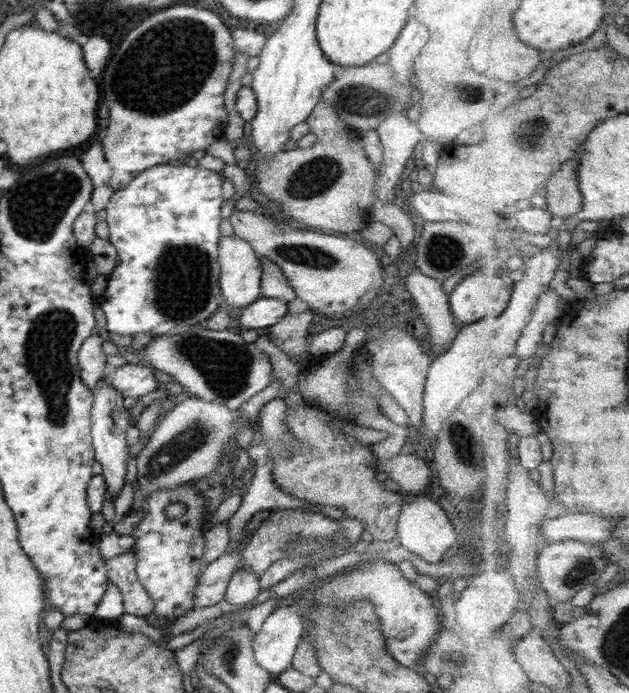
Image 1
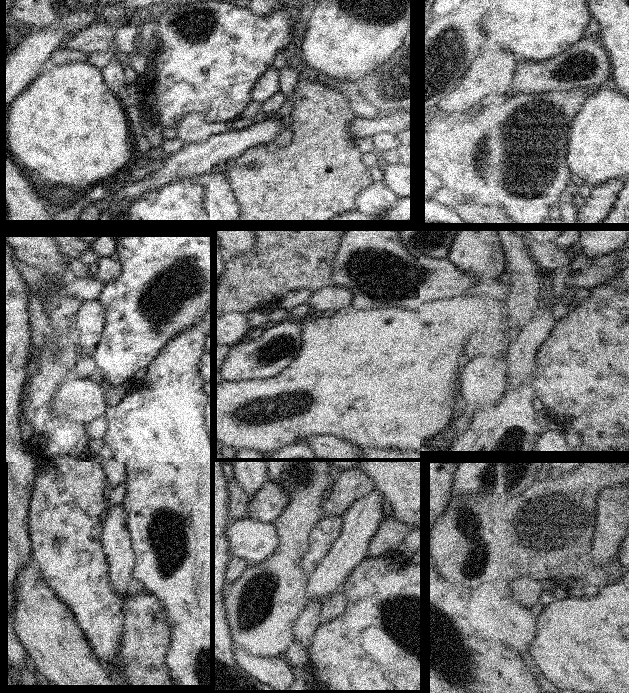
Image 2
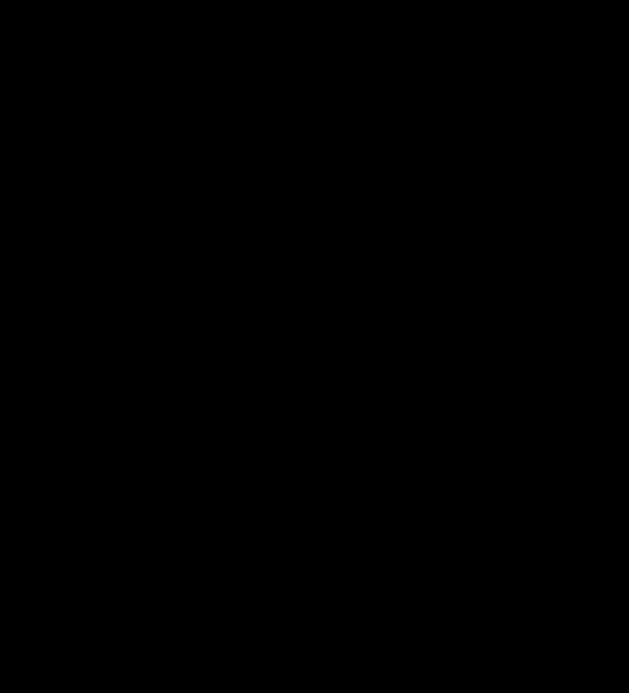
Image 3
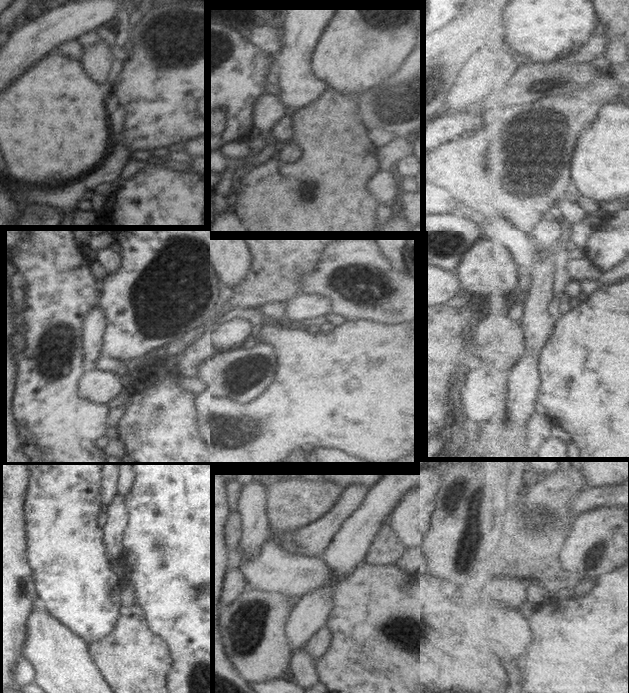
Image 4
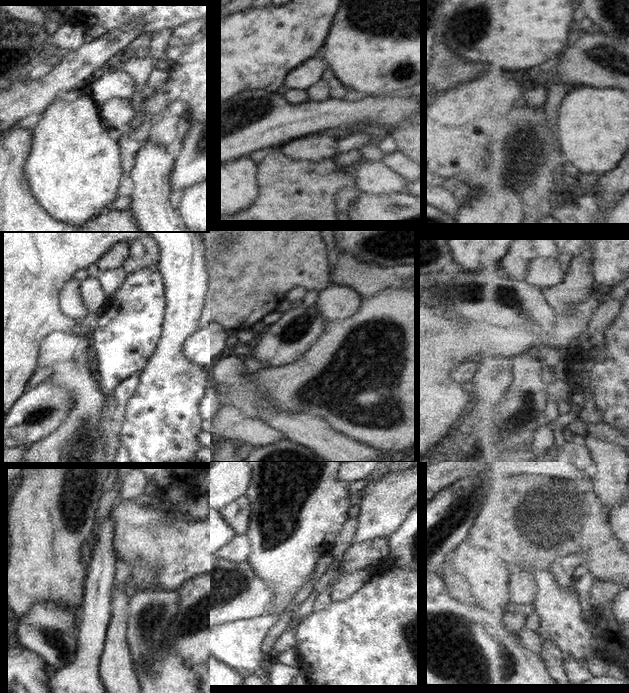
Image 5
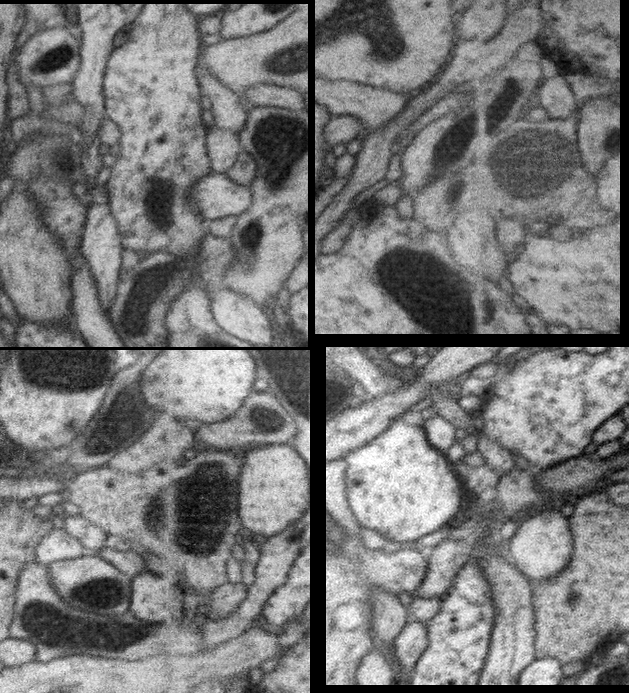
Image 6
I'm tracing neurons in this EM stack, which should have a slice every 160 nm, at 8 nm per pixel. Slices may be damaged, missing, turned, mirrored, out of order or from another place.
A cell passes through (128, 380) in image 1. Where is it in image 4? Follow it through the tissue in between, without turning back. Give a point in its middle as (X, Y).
(96, 386)

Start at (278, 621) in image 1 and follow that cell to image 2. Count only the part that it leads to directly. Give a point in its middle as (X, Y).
(359, 524)

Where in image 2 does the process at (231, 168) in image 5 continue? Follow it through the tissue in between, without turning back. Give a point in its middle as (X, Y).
(211, 201)

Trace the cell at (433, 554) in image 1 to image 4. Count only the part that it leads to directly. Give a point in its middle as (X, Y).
(414, 520)

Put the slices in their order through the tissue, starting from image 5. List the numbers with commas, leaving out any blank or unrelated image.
5, 6, 2, 4, 1

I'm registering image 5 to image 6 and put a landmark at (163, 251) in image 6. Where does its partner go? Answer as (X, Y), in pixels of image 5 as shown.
(177, 601)

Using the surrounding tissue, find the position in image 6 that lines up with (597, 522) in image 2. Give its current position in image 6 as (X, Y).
(578, 161)

